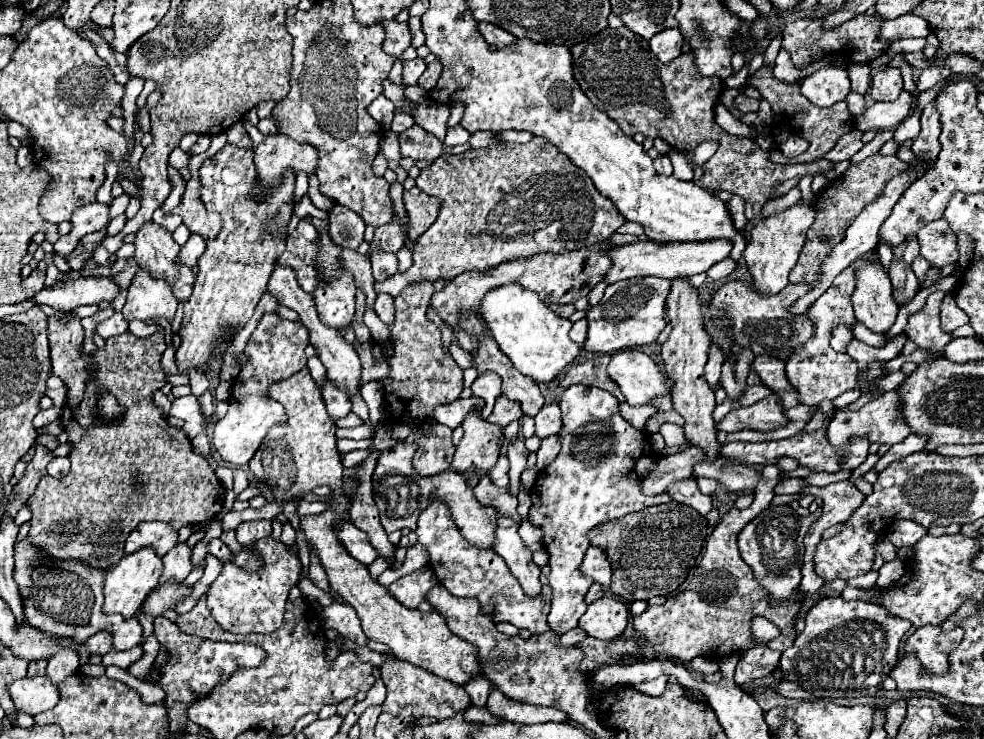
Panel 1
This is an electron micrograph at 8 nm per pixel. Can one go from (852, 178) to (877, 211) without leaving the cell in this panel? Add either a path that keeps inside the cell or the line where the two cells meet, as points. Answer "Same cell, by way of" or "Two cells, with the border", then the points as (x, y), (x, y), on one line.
Two cells, with the border (852, 224), (867, 205), (870, 205), (876, 198), (881, 196), (883, 189), (886, 189), (889, 181)

